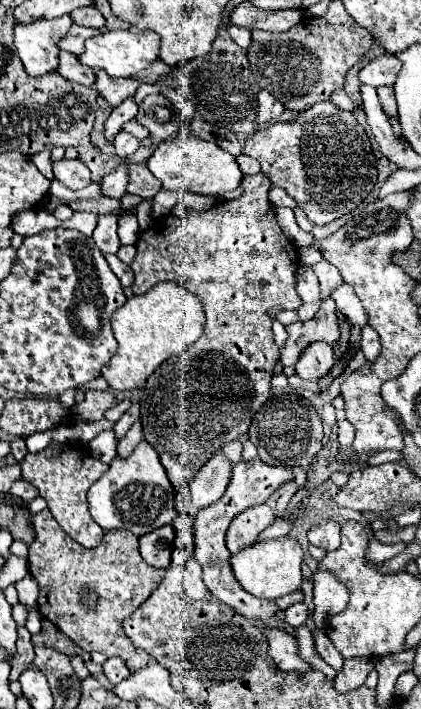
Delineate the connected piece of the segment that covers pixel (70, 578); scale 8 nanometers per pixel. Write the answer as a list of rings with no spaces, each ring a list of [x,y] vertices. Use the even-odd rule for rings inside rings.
[[[48,510],[34,514],[32,526],[36,536],[28,548],[28,568],[40,584],[38,606],[44,618],[48,618],[82,650],[102,652],[108,658],[118,656],[132,670],[144,668],[150,662],[150,656],[132,644],[124,634],[122,622],[150,598],[156,586],[160,586],[166,570],[152,568],[142,560],[138,538],[132,536],[132,532],[108,530],[96,548],[84,548],[66,536]],[[84,590],[98,596],[92,608],[84,604]]]

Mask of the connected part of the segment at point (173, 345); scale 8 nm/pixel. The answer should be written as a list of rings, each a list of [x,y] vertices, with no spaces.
[[[174,280],[156,284],[146,294],[128,298],[126,304],[112,314],[112,332],[118,342],[118,352],[102,368],[102,376],[116,390],[142,386],[164,360],[186,350],[202,336],[204,320],[202,300]]]

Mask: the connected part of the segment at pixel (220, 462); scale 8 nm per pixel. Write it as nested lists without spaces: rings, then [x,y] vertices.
[[[216,452],[200,468],[200,472],[196,472],[196,476],[190,480],[190,494],[196,508],[206,508],[222,498],[230,482],[230,470],[230,460],[226,460],[222,452]]]

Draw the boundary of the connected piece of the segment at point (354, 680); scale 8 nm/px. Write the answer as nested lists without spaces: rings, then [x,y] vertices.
[[[352,658],[344,662],[344,670],[340,670],[334,678],[334,686],[338,692],[350,692],[354,688],[360,688],[368,676],[368,672],[374,668],[372,660],[364,658]]]

